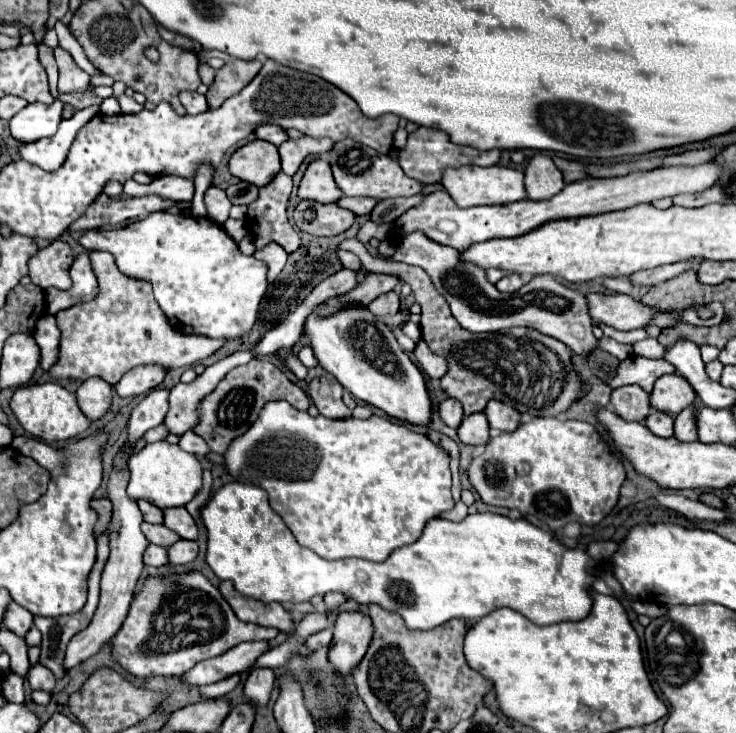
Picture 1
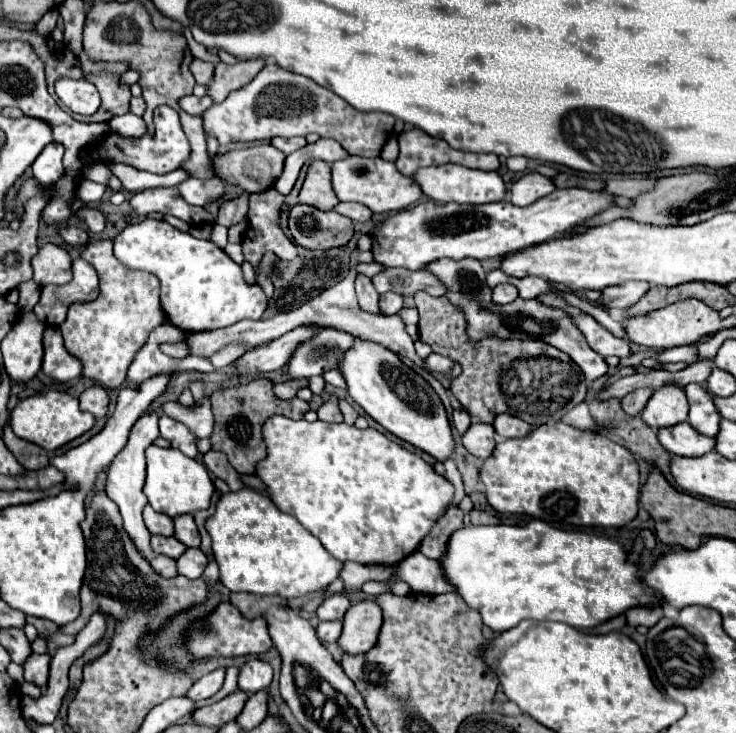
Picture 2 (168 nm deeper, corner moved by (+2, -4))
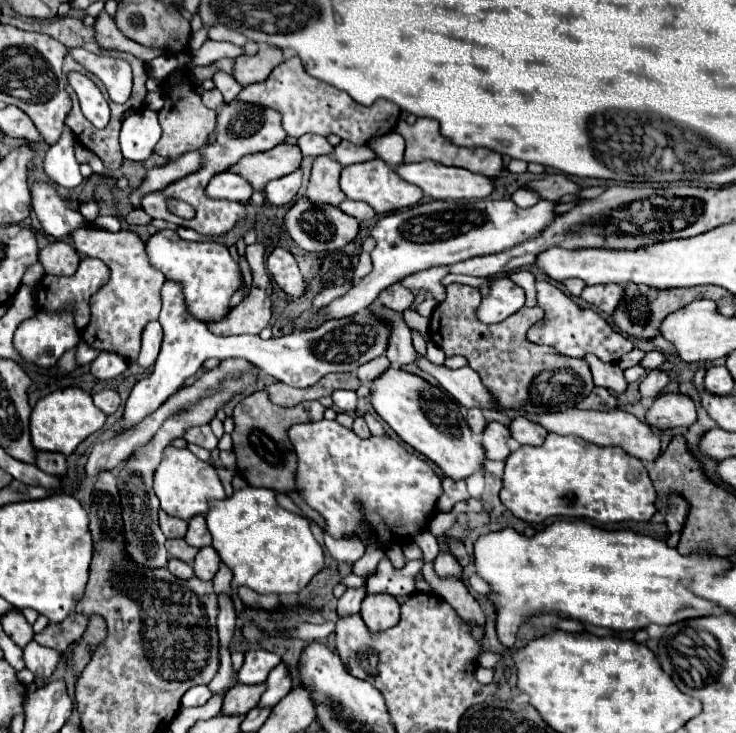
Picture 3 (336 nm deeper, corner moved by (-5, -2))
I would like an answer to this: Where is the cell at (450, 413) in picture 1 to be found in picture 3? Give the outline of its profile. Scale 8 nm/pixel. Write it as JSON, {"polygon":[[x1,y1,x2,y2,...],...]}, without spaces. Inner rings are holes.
{"polygon":[[472,408,472,410,468,410,468,426,472,428,472,432,476,434,476,436,480,436,482,432,484,432,484,428,486,428,486,420,484,420,484,416,482,416,482,410,478,410,478,408]]}

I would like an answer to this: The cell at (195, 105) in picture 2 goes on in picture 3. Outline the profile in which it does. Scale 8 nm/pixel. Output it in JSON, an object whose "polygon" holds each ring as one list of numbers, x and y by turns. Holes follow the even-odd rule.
{"polygon":[[212,88,212,90,206,90,206,92,202,94,202,102,204,102,204,106,208,106,208,108,216,110,218,106,222,106,222,104,224,104,224,96,220,94,220,90,218,90,218,88]]}

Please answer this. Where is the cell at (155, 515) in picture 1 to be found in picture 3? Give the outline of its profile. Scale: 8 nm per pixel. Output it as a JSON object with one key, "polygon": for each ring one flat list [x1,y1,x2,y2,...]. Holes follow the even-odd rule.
{"polygon":[[160,510,160,528,166,538,184,538,188,530,188,522,180,518,172,518]]}

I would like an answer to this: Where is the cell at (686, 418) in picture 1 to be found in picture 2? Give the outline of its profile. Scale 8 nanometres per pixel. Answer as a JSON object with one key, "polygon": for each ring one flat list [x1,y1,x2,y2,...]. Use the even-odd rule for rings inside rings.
{"polygon":[[687,384,685,394,689,400,689,424,703,436,715,436,719,414,713,406,713,398,701,384]]}

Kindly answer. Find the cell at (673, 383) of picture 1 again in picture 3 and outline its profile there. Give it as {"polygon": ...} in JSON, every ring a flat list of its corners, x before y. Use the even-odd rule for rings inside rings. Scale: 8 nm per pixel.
{"polygon":[[660,394,646,412,646,424,658,430,690,426,696,422,696,406,684,394]]}

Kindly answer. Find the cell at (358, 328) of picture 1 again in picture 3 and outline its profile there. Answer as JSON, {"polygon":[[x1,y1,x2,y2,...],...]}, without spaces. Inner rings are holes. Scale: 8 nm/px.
{"polygon":[[388,368,372,384,374,390,370,394,370,402,374,410,406,444,410,444,422,456,432,460,436,466,440,466,444,476,452,480,466,480,468,476,484,470,486,450,480,442,474,440,472,430,466,426,464,416,460,416,458,404,448,394,444,406,442,390,428,384,420,376,394,368]]}

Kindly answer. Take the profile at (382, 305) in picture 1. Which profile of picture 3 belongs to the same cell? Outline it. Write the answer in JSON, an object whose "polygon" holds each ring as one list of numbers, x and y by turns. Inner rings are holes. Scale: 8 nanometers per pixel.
{"polygon":[[392,284,390,288,386,288,384,292,380,292,378,302,394,312,404,312,412,306,414,302,414,294,404,286,404,284]]}

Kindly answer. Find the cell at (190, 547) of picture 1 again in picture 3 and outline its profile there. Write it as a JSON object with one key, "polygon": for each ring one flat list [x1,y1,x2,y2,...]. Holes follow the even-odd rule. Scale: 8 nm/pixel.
{"polygon":[[202,548,194,560,194,572,200,580,212,580,220,568,220,556,214,548]]}

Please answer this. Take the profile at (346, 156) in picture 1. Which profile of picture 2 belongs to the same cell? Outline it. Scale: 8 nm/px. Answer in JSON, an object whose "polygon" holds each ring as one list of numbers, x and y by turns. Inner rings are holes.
{"polygon":[[345,156,343,160,333,162,333,190,341,202,359,202,371,208,371,212,391,212,407,209,421,198,421,188,415,180,405,178,397,172,393,162,383,158,363,158,363,156]]}

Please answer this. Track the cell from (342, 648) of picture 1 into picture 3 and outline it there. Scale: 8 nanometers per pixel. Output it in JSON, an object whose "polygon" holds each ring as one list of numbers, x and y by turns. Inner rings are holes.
{"polygon":[[368,594,362,602,360,614,372,632,380,632,398,624,400,604,390,594]]}

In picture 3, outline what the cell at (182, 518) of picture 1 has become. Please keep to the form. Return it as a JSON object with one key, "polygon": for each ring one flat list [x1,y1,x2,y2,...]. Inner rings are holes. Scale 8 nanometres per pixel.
{"polygon":[[194,516,190,522,188,522,188,534,184,538,190,546,196,546,196,548,204,548,204,546,210,546,212,544,212,536,206,528,206,520,204,516]]}

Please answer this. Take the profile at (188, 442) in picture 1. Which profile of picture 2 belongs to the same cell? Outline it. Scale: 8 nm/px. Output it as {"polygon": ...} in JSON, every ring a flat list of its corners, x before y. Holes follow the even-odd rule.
{"polygon":[[209,450,207,454,203,454,203,464,207,466,209,472,213,472,213,476,221,478,223,482,227,482,227,486,231,490,239,490,243,486,243,482,239,480,239,474,235,472,235,468,227,462,227,456,223,452,215,452]]}

